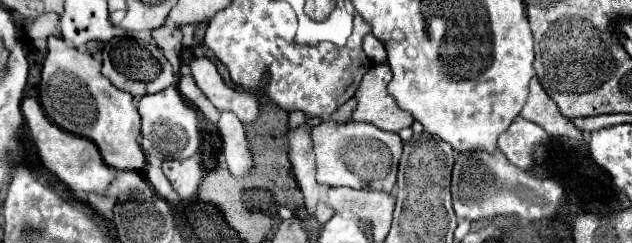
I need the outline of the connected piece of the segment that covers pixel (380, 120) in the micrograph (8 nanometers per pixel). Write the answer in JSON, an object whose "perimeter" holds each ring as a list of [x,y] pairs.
{"perimeter":[[[378,63],[366,71],[358,91],[354,95],[356,109],[352,111],[354,121],[368,121],[382,131],[398,133],[414,123],[408,111],[396,107],[394,99],[386,93],[386,85],[392,79],[388,63]]]}

